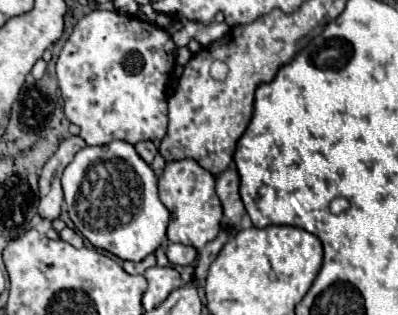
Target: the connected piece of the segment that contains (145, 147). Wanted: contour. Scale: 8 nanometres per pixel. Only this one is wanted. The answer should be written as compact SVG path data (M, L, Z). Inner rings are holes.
M140 141L140 143L134 145L134 149L136 149L136 153L138 153L148 165L152 163L152 159L154 159L154 155L156 155L156 145L154 145L152 141Z

